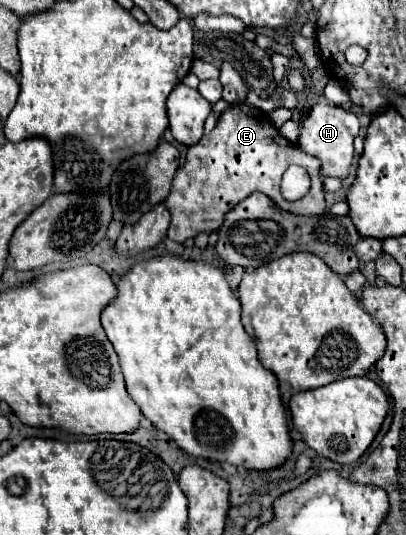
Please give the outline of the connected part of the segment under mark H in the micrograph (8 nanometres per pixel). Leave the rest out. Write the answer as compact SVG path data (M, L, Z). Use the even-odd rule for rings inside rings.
M316 103L302 125L300 149L304 149L310 155L316 155L322 161L324 171L332 171L330 175L344 179L348 177L348 169L352 163L352 155L354 155L352 141L356 135L358 135L358 117L354 113L328 103Z

